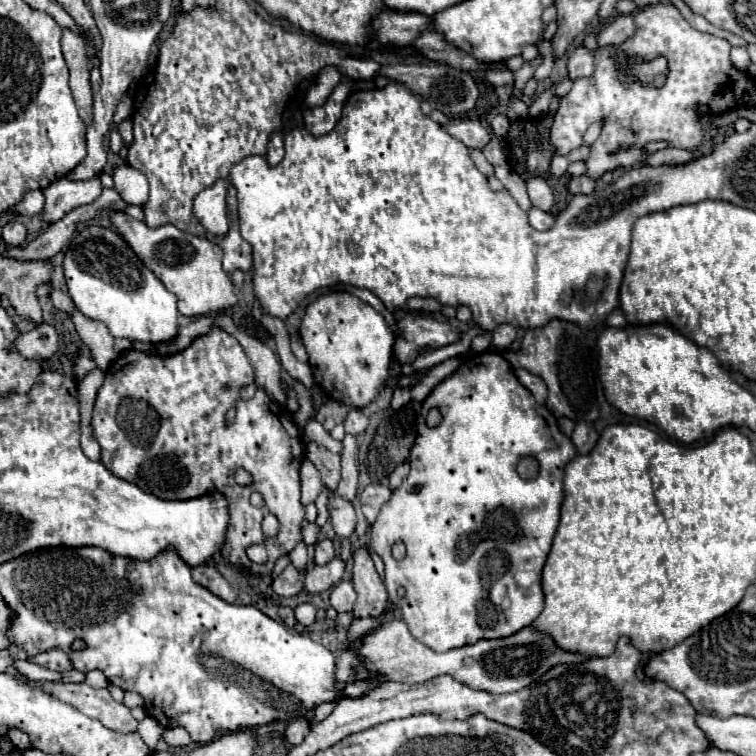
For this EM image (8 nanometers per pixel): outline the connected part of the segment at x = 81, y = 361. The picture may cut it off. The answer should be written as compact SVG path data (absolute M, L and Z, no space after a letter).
M80 355L80 357L78 357L78 361L76 361L76 367L74 367L76 381L80 383L80 381L84 379L84 375L88 375L94 367L96 367L96 363L94 363L94 359L92 359L92 357L84 357L84 355Z

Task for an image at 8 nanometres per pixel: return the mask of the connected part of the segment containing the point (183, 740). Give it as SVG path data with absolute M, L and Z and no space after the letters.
M170 727L170 729L164 729L162 737L164 737L164 741L166 741L170 747L174 747L174 745L184 747L184 745L190 745L190 743L192 743L190 735L188 735L186 729L182 729L182 727Z

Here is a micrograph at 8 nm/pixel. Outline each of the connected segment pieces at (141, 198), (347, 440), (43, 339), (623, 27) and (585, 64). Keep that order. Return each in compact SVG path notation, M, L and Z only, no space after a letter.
M122 165L114 173L114 189L128 205L144 205L148 201L148 179L130 165Z
M346 435L342 439L344 451L342 451L342 479L340 485L336 487L336 495L342 499L354 503L358 495L358 465L356 465L356 439L354 435Z
M42 323L36 329L20 335L16 339L16 349L30 359L50 359L58 349L58 333L54 325Z
M618 15L612 23L608 23L606 27L602 27L598 41L600 45L620 45L624 43L628 37L632 37L636 33L636 23L634 17L630 15Z
M576 47L570 55L568 61L568 73L570 79L580 79L580 77L592 77L594 75L594 57L586 47Z

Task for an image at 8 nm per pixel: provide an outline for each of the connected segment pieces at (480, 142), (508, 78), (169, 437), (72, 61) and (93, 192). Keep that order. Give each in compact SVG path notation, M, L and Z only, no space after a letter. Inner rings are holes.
M456 119L448 125L444 125L444 129L460 139L464 145L472 147L472 149L484 149L490 139L492 139L492 133L480 125L480 121L470 121L470 119Z
M506 69L506 71L486 71L486 79L492 85L512 85L514 83L514 73L510 69Z
M218 327L194 339L182 353L170 357L130 349L106 371L94 403L92 427L102 447L106 469L138 485L142 491L164 501L196 499L212 491L224 495L230 507L230 521L220 553L226 561L268 577L276 559L288 555L302 541L300 465L306 451L304 433L292 423L292 437L288 435L290 427L282 423L284 407L272 401L264 389L258 387L248 401L238 399L238 391L250 383L254 383L254 369L242 345ZM130 399L142 399L148 405L130 405ZM146 407L152 407L158 417L146 417ZM232 407L236 409L236 417L230 423L226 413ZM236 469L246 469L252 475L252 483L240 487L234 481ZM252 491L264 495L266 505L262 509L250 505L248 497ZM268 513L280 523L274 537L266 537L260 529ZM256 543L268 551L264 565L252 563L246 555L246 549Z
M64 29L62 53L70 69L70 89L78 107L78 113L86 125L92 123L92 87L90 87L90 61L86 55L86 43Z
M94 175L88 181L70 181L62 177L44 189L44 197L46 197L44 221L48 223L60 221L68 211L98 199L100 193L102 193L100 175Z

